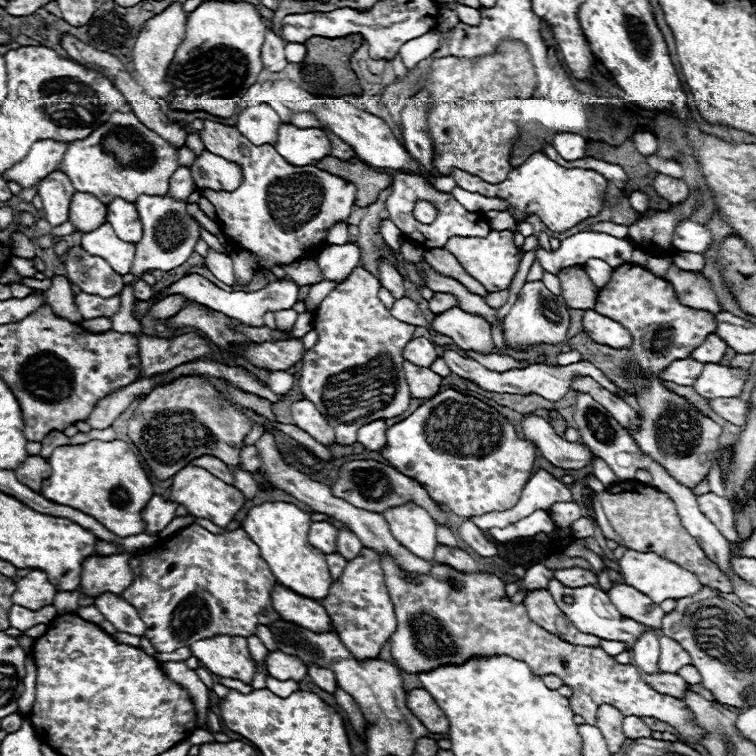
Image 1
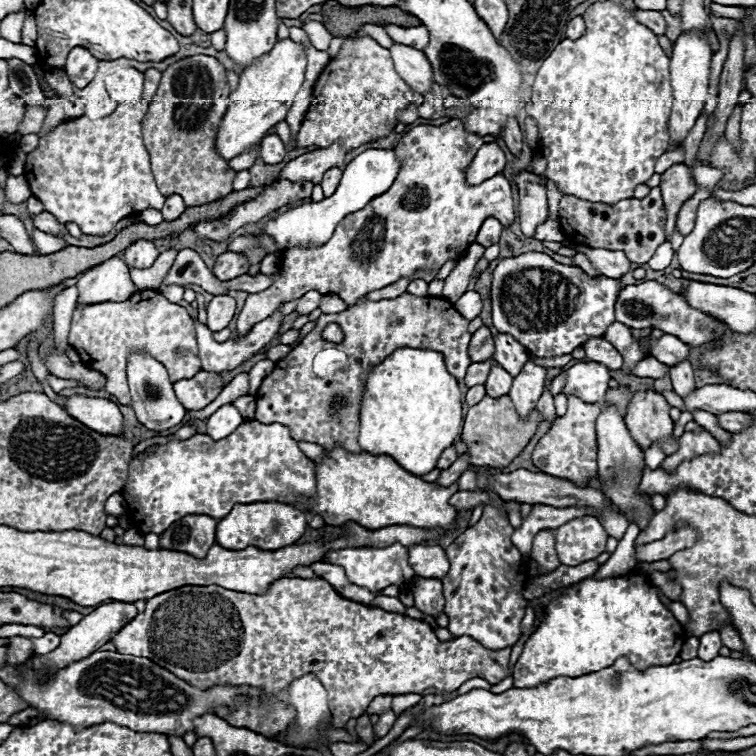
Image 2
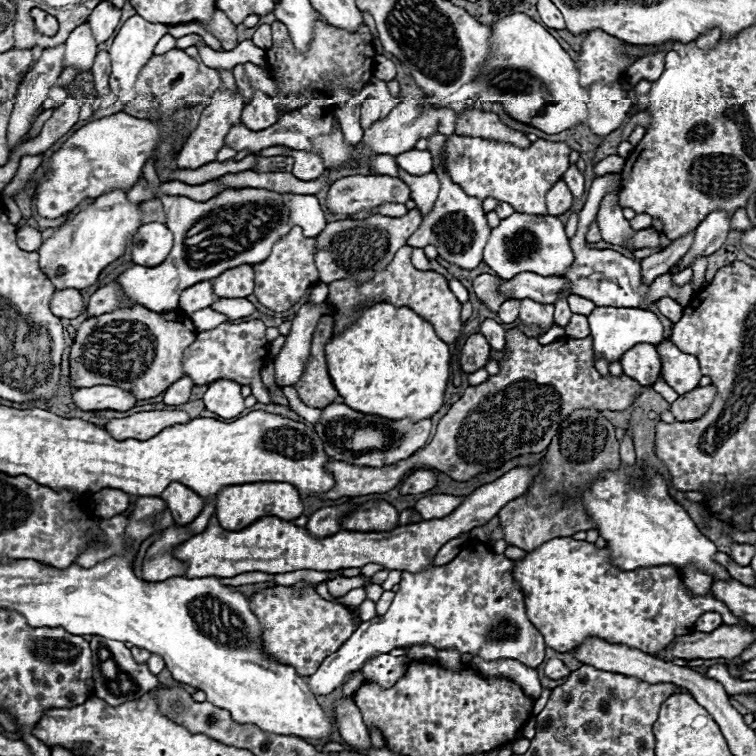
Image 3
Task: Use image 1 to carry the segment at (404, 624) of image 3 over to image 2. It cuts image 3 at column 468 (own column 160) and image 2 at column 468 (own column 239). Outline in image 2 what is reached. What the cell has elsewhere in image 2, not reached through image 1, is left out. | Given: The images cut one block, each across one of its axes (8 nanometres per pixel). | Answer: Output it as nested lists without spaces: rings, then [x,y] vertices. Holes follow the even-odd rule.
[[[486,506],[480,522],[460,534],[444,552],[450,562],[444,582],[444,612],[454,636],[470,636],[488,650],[510,648],[522,634],[522,618],[528,600],[522,596],[524,578],[518,576],[522,554],[510,542],[514,528],[496,506]]]

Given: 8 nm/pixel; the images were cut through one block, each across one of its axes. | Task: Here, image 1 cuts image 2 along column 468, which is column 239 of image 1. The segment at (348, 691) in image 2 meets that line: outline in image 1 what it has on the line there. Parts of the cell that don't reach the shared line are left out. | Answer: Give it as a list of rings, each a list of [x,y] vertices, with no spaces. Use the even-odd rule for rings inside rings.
[[[212,636],[198,640],[190,646],[192,656],[200,660],[200,664],[222,678],[242,680],[246,684],[252,682],[256,664],[248,654],[246,638],[242,636]]]

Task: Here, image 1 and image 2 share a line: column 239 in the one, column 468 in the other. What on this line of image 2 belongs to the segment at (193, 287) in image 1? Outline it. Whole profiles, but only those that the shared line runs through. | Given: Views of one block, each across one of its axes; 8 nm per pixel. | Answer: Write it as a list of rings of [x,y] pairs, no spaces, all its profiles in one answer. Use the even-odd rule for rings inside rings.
[[[468,290],[460,296],[460,300],[454,304],[454,308],[466,318],[466,320],[474,320],[480,310],[482,310],[482,300],[474,290]]]

